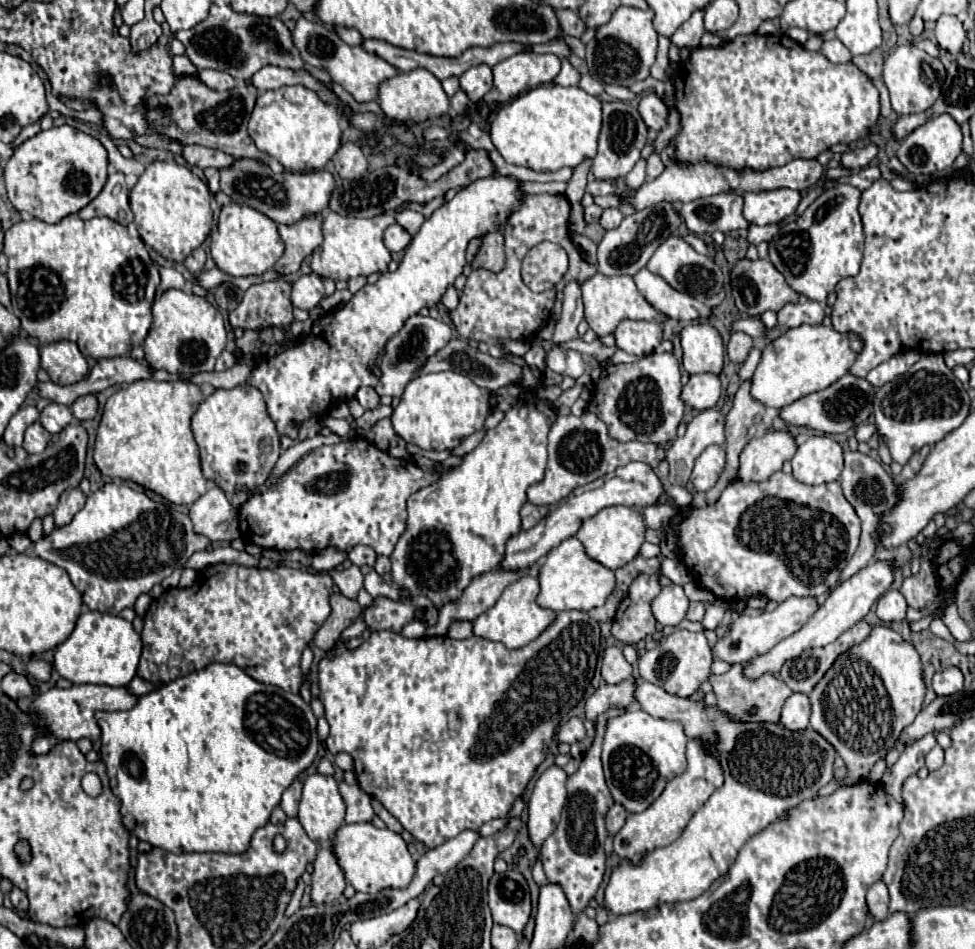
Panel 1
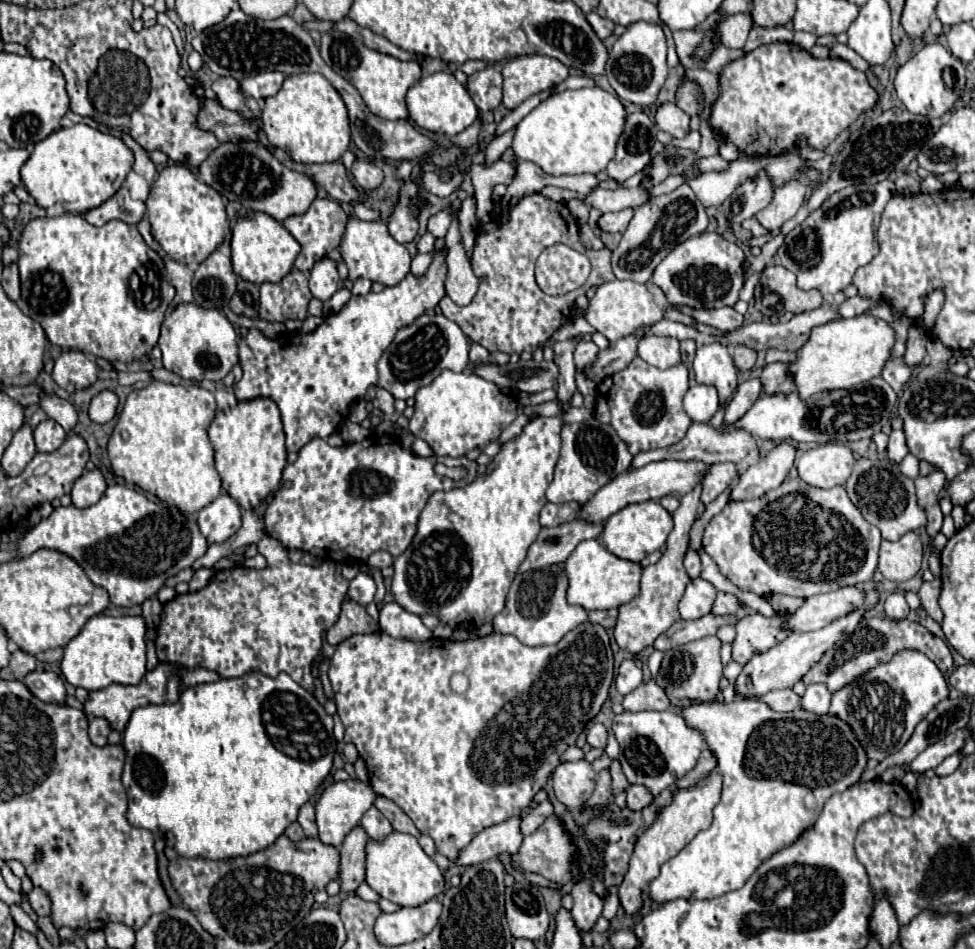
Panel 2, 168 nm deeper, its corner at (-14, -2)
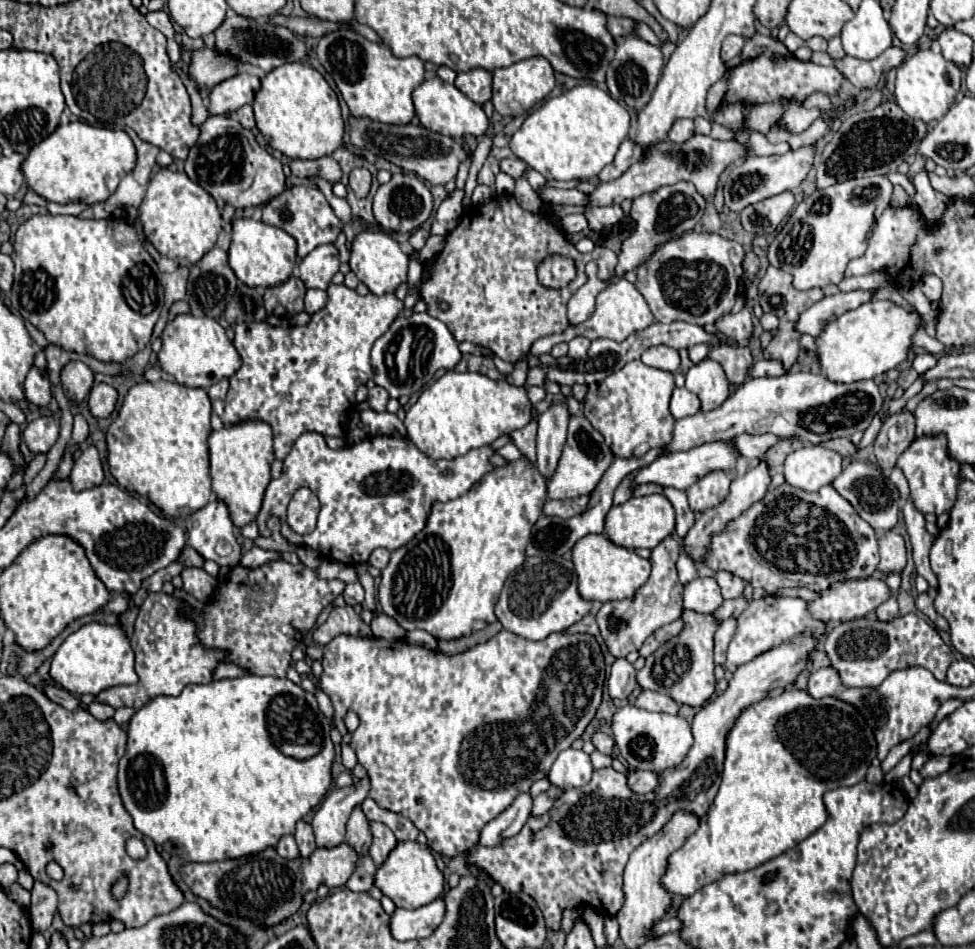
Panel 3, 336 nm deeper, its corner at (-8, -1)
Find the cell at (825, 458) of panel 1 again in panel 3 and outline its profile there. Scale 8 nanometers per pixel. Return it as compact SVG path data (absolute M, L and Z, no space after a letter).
M804 446L786 458L784 476L790 486L818 492L822 486L832 484L842 468L844 458L838 452L824 446Z

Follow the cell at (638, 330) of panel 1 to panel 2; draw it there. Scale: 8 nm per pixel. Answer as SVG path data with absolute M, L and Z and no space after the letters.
M644 337L638 345L638 355L658 369L680 363L680 343L672 337Z

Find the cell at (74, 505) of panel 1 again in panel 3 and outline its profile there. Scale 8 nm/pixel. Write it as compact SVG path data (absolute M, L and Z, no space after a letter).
M90 446L74 462L74 468L72 468L72 474L70 474L70 482L72 482L76 492L82 492L82 490L100 486L102 480L104 480L104 472L102 472L102 462L100 462L98 450L94 446Z

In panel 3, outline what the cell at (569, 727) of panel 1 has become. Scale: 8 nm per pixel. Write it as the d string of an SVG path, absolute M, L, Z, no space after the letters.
M594 732L592 734L592 744L596 746L596 750L600 750L602 754L612 754L612 748L614 748L614 740L608 736L608 734L604 734L604 732Z

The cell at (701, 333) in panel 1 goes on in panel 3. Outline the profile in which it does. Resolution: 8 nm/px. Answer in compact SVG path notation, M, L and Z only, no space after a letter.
M710 358L694 364L686 372L686 388L698 394L704 412L720 406L730 394L730 382L724 374L724 368Z

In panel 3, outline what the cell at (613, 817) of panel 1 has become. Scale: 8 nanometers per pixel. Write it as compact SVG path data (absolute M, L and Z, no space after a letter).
M636 770L628 776L628 786L630 790L634 790L636 794L648 794L658 786L658 776L654 772L646 772L646 770Z

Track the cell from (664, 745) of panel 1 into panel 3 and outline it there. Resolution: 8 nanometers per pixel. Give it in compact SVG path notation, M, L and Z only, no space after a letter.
M632 704L622 706L612 718L612 734L622 758L628 762L630 770L650 770L660 774L668 768L678 766L694 744L690 724L682 716L658 714L636 708Z

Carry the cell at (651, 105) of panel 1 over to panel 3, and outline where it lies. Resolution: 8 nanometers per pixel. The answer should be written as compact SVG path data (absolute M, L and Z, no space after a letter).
M680 118L680 120L676 120L676 122L672 124L670 134L668 134L668 140L676 142L676 144L682 144L682 142L686 142L686 140L692 138L692 136L694 136L694 124L692 124L692 120Z

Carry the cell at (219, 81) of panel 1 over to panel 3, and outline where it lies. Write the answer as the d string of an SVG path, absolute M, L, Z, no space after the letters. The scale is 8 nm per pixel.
M242 106L242 108L238 108L238 110L236 110L236 118L238 118L238 122L240 122L244 128L248 128L248 130L254 128L254 112L252 112L252 106Z

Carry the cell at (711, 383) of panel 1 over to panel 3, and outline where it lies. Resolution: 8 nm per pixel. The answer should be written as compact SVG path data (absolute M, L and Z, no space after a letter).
M676 388L670 400L670 414L678 420L696 412L700 412L700 398L694 392L688 392L686 388Z

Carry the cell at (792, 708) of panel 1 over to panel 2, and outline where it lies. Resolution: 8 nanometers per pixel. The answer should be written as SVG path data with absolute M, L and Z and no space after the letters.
M826 683L808 685L808 689L806 689L804 697L802 697L802 707L806 711L818 713L818 715L826 715L828 707L830 707L830 697L832 697L832 693L828 691Z

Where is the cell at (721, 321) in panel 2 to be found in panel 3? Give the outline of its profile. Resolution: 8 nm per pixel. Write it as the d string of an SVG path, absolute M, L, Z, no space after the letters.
M746 308L736 314L724 314L722 318L718 318L718 322L714 322L714 326L718 332L734 338L740 346L746 346L748 336L752 334L752 318Z

